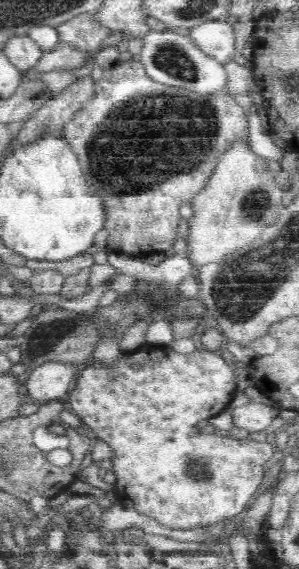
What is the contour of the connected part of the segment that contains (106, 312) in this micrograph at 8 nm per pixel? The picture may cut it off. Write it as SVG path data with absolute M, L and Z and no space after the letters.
M136 273L134 277L133 292L127 296L118 295L110 306L99 306L97 302L96 306L91 308L91 312L77 312L52 306L51 309L42 310L37 314L19 345L22 364L28 372L45 362L88 363L95 349L103 341L109 339L118 346L121 338L127 334L127 330L141 320L147 320L149 326L154 322L171 325L175 320L197 320L198 324L209 322L212 327L218 329L210 308L207 308L206 301L199 294L192 298L185 298L179 291L179 284L168 284L162 280L155 283L155 280L150 280L145 273Z

